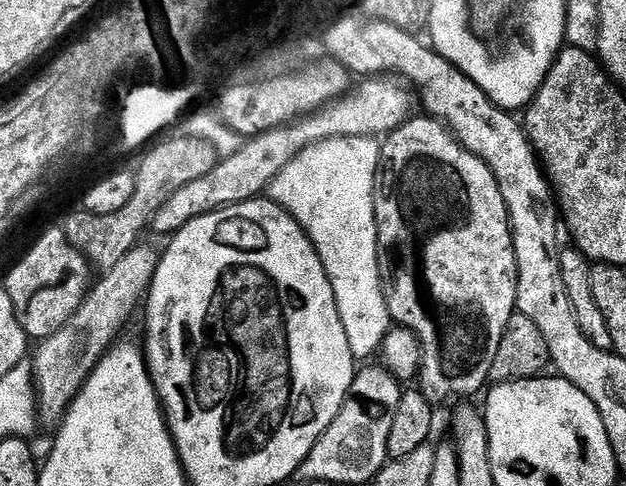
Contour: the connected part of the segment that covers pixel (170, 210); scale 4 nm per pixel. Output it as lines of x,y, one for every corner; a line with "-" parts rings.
373,75
362,81
365,81
362,85
354,84
348,93
343,94
336,101
329,102
328,105
321,106
314,113
306,113
304,117
298,117
296,121
291,121
288,125
280,125
278,129
269,129
266,133
260,133
257,137
248,138
242,148
231,155
230,158
218,160
217,166
211,171
207,171
207,175
199,175
199,179
179,187
179,191
175,191
171,195
171,199
167,199
159,207
156,215
153,216
152,232
172,235
183,227
187,227
187,223
191,223
211,211
260,198
268,190
269,185
275,179
275,175
279,175
279,171
291,159
295,159
295,155
299,155
307,147
311,147
315,143
326,141
327,139
335,139
336,137
371,137
381,139
388,134
394,133
404,121
409,120
414,112
413,101
415,105
415,93
400,76

